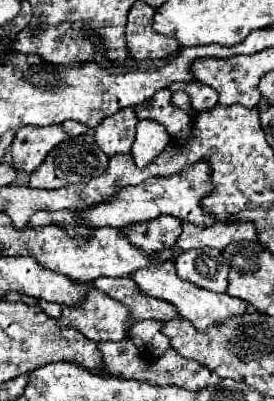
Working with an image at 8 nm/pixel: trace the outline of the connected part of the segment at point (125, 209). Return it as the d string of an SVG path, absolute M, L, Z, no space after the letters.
M200 159L200 163L192 163L192 167L188 167L188 171L180 171L180 175L168 175L164 179L152 177L152 179L146 179L144 183L124 187L124 191L118 191L116 195L112 195L108 203L100 203L84 211L80 219L84 219L90 227L116 227L116 229L128 223L150 221L160 215L186 219L198 227L214 225L218 223L218 219L212 219L212 215L208 215L206 211L200 211L200 199L204 199L204 195L212 191L212 183L208 183L208 175L212 175L210 163L204 163L204 159Z

